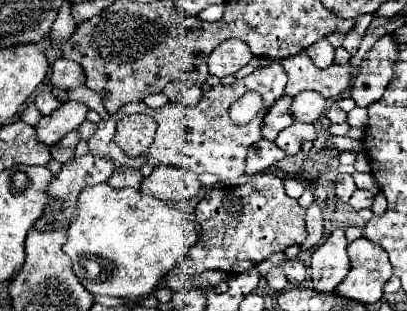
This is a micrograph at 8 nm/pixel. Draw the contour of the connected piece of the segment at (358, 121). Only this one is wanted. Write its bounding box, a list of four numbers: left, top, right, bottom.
[348,107,368,127]

